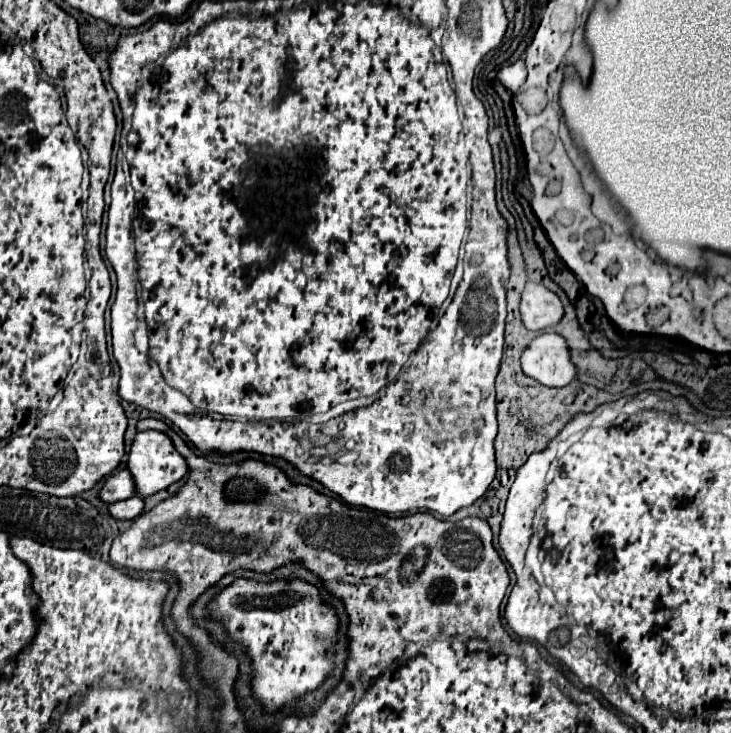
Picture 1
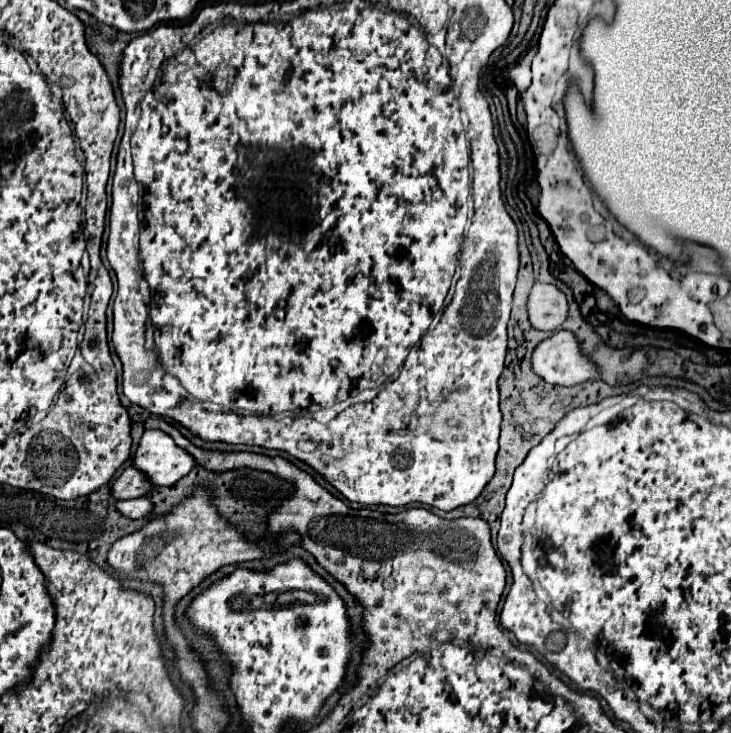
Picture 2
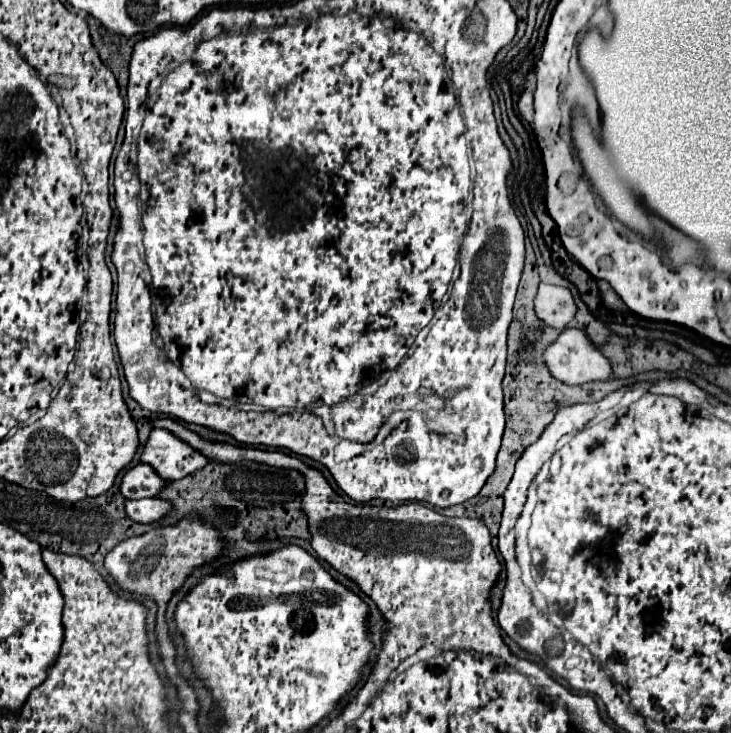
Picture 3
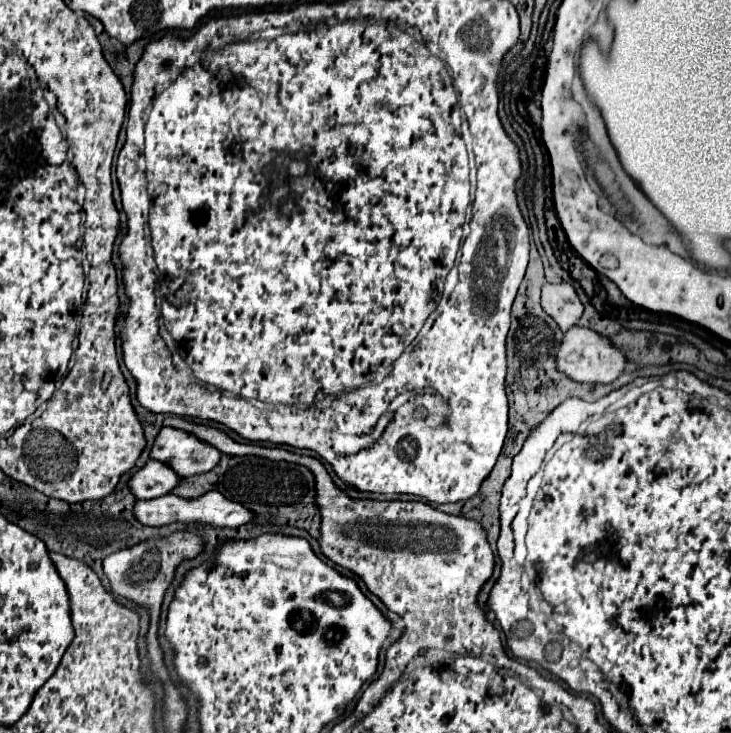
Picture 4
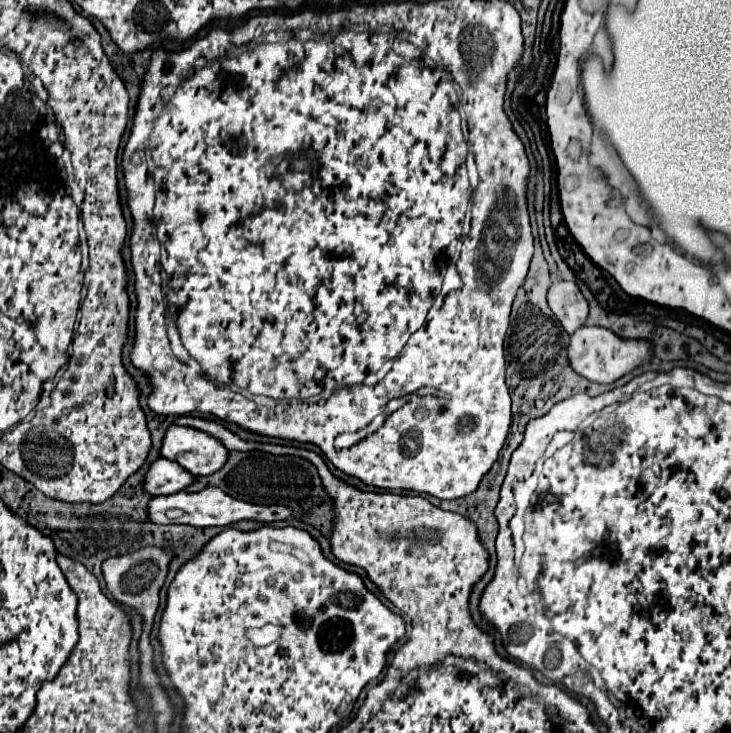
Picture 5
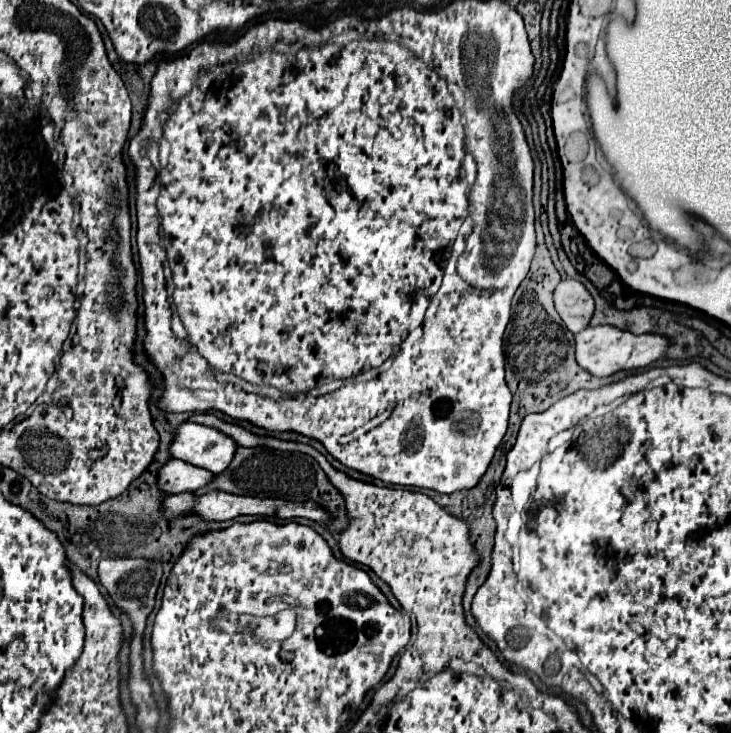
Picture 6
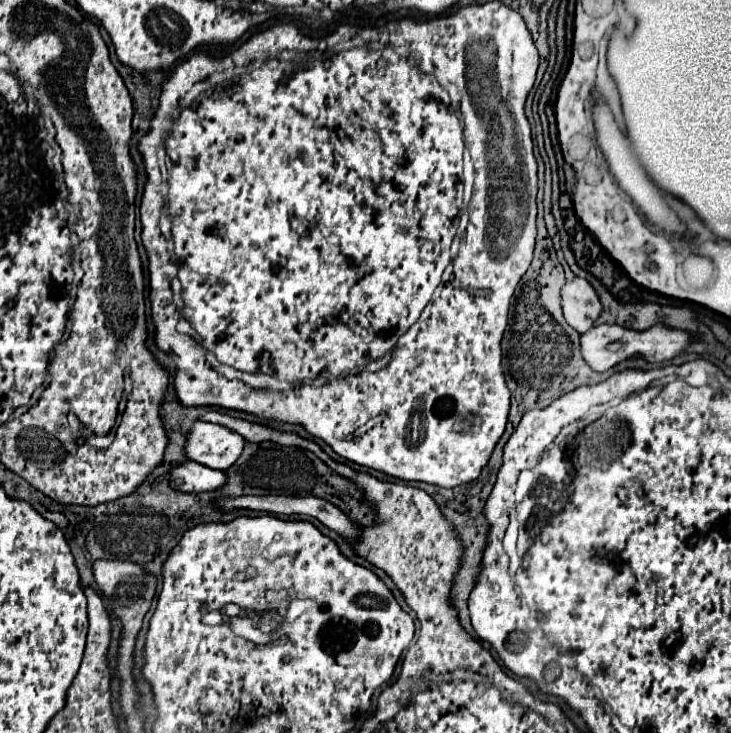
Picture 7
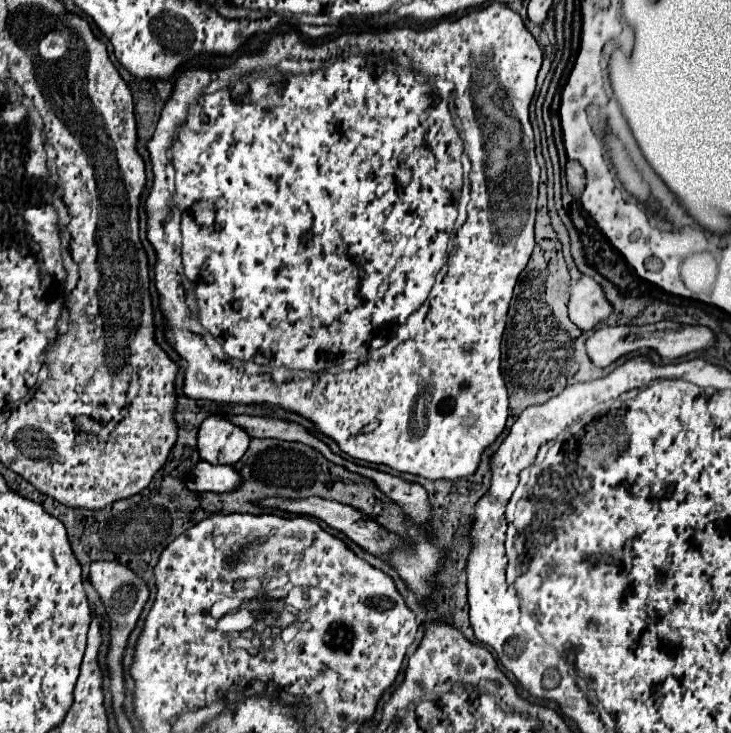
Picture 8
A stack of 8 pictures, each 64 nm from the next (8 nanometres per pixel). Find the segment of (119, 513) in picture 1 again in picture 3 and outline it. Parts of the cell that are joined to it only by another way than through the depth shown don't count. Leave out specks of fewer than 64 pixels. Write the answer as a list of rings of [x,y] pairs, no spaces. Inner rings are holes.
[[[142,498],[142,500],[128,500],[126,512],[132,520],[140,524],[160,522],[168,512],[172,512],[174,504],[164,498]]]

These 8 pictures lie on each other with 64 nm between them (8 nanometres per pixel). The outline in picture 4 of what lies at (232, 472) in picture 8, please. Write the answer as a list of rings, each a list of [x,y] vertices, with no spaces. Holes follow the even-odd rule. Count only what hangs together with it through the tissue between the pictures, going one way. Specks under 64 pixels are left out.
[[[148,460],[146,466],[132,476],[130,486],[140,500],[146,500],[170,494],[180,484],[180,480],[182,478],[168,464],[162,464],[158,460]]]

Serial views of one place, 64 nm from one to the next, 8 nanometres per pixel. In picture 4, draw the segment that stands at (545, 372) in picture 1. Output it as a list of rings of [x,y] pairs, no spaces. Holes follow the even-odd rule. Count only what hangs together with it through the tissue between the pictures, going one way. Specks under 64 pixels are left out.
[[[576,326],[576,328],[570,328],[568,334],[564,336],[564,342],[556,352],[556,362],[558,362],[558,370],[566,372],[576,382],[612,384],[624,372],[628,358],[624,354],[624,350],[614,346],[608,336],[592,332],[590,328]]]

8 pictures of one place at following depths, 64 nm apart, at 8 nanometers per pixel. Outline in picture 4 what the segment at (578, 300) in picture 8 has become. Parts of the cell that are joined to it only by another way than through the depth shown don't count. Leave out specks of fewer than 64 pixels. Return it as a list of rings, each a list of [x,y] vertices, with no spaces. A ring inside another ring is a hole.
[[[544,284],[542,288],[542,306],[558,322],[562,332],[568,332],[578,324],[584,314],[584,306],[572,284]]]

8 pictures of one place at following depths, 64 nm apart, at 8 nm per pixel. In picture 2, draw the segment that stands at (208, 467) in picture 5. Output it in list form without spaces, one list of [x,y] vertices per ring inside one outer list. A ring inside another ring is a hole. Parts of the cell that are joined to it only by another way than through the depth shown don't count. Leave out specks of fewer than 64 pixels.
[[[162,430],[144,432],[132,462],[148,474],[154,486],[172,486],[196,466],[196,460]]]

